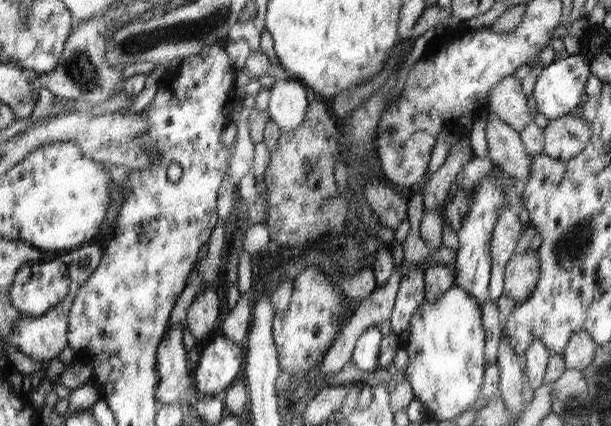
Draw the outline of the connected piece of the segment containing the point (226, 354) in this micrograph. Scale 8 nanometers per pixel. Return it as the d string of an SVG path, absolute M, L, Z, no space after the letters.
M211 337L203 346L198 368L194 372L194 391L197 395L222 394L245 364L244 348L228 337Z

